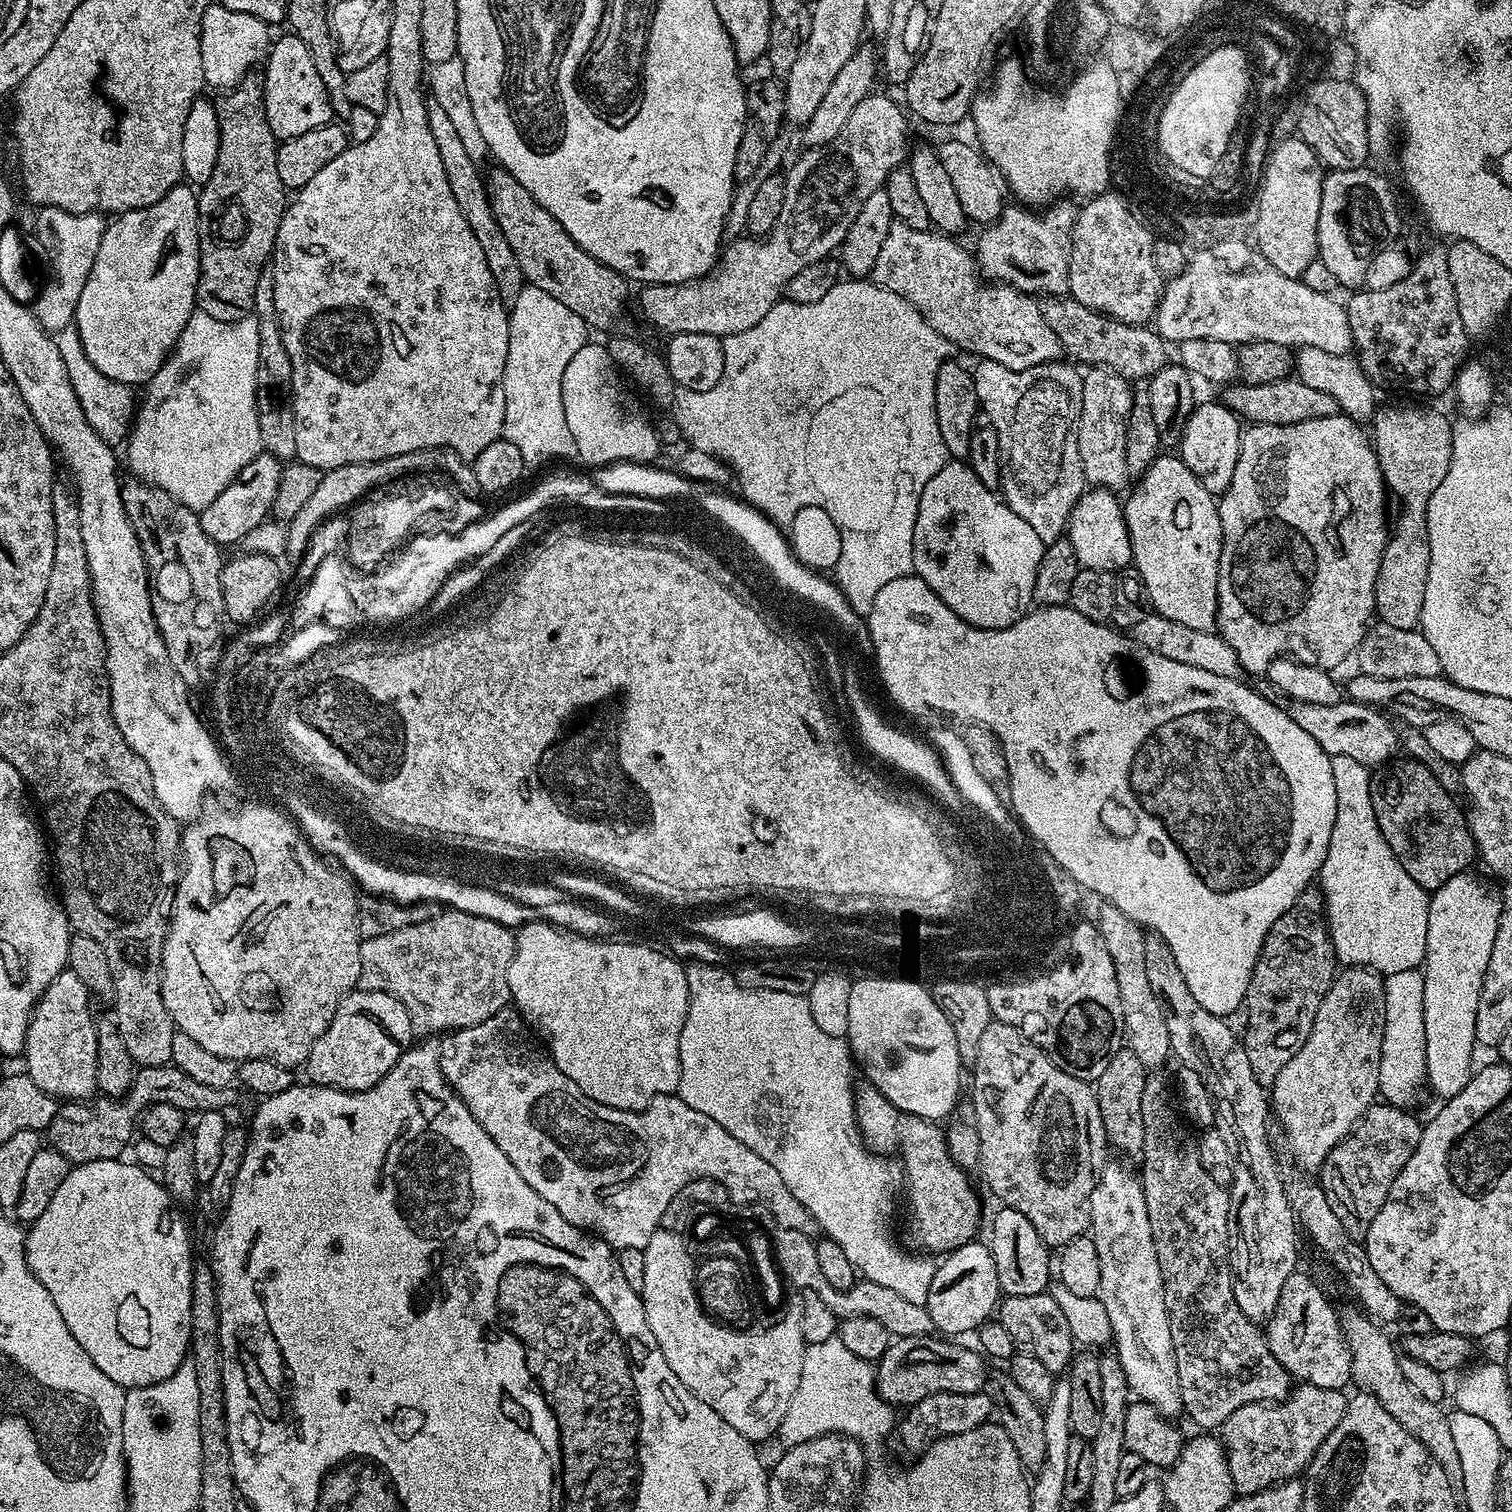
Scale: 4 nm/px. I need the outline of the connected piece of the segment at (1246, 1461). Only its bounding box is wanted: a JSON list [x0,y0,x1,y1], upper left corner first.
[1222,1383,1349,1496]

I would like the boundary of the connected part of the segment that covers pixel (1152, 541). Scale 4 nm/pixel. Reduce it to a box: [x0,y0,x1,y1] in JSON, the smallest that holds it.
[1123,455,1222,632]

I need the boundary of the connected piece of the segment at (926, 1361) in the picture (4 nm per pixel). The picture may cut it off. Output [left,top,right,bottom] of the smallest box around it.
[875,1334,990,1406]

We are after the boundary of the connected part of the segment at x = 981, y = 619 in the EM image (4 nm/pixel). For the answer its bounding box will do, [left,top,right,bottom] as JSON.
[912,458,1046,628]

